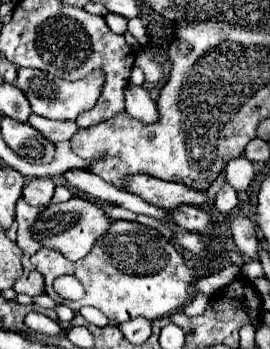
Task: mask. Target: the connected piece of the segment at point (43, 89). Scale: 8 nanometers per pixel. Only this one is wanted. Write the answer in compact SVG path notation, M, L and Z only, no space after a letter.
M20 68L18 80L16 80L16 86L22 88L22 92L26 92L26 98L32 104L32 112L38 116L50 118L50 120L76 120L82 112L94 108L94 104L98 102L100 94L102 94L102 84L104 84L102 70L94 70L88 76L76 80L76 82L70 82L70 80L52 76L42 70Z

